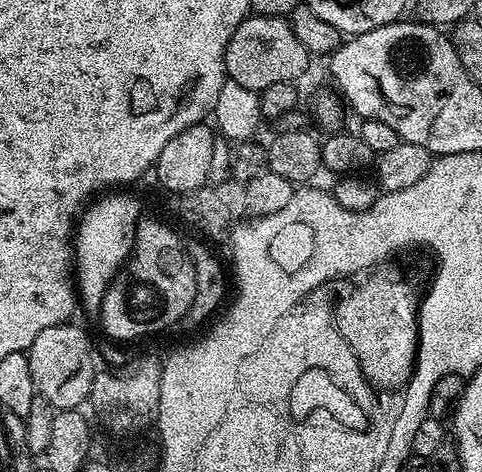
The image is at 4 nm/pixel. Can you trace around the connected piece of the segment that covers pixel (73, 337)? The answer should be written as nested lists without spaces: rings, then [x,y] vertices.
[[[74,322],[48,326],[48,330],[40,330],[40,334],[36,334],[28,355],[35,393],[48,398],[56,410],[74,410],[89,401],[96,366],[94,348],[84,329],[77,328]]]

